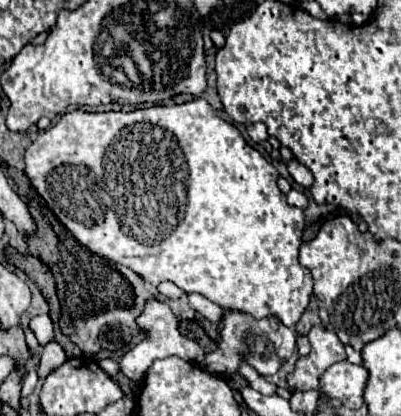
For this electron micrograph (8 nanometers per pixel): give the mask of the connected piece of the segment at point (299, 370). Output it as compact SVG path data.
M324 326L312 328L308 334L312 352L306 358L298 358L296 370L288 376L288 384L296 390L318 390L318 378L322 372L336 364L346 360L344 344L334 336L334 332L326 330Z

